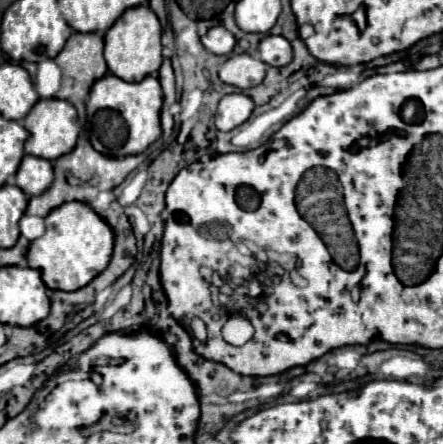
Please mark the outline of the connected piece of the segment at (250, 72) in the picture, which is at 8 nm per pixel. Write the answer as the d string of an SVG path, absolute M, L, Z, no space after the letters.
M237 54L219 68L219 80L245 90L257 86L265 78L265 72L267 64L263 64L259 58L253 58L249 54Z

